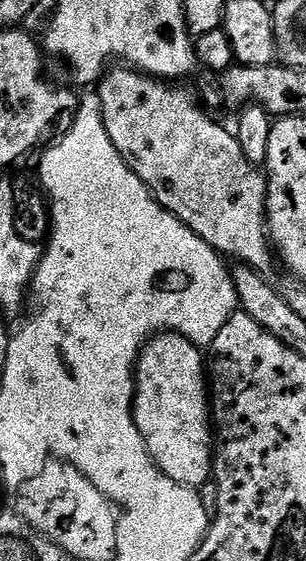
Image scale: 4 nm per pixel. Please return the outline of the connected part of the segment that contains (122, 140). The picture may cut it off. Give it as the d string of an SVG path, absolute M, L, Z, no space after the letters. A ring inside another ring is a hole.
M115 65L98 80L97 98L99 108L109 133L109 141L121 153L123 160L141 177L141 181L151 190L156 201L169 213L176 215L182 223L201 241L205 241L214 251L228 260L239 259L242 266L252 267L261 275L270 276L277 267L277 259L269 246L267 233L267 177L256 164L251 163L241 153L239 140L230 130L214 123L199 108L195 95L187 85L172 85L170 82L145 75L126 65Z

